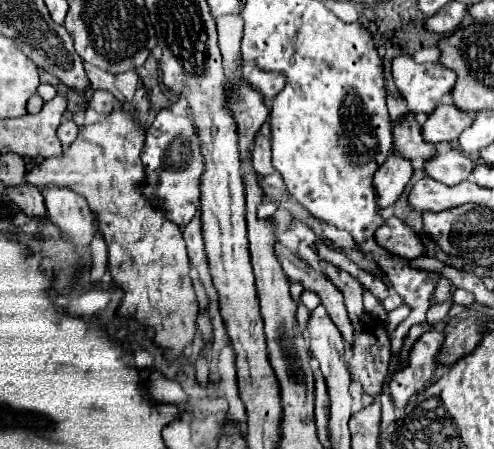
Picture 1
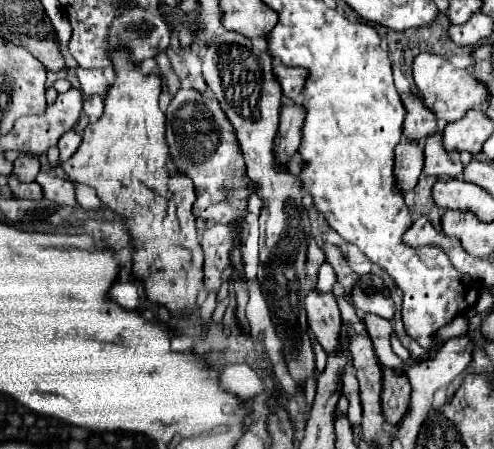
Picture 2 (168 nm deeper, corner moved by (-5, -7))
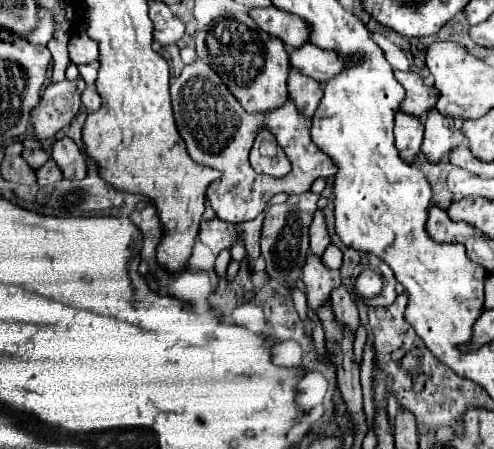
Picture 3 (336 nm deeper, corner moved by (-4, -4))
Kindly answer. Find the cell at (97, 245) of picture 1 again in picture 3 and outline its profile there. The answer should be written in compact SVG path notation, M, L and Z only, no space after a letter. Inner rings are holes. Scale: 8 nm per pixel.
M68 136L54 142L52 158L60 166L64 178L82 180L86 176L86 160L84 160L80 148Z

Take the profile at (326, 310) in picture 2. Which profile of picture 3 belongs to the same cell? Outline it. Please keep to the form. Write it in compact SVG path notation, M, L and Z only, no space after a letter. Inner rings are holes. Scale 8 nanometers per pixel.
M314 254L308 256L302 272L304 272L302 280L306 284L308 306L312 310L316 310L318 306L322 306L328 300L332 288L340 286L340 272L338 270L328 270L322 264L322 258L314 256Z

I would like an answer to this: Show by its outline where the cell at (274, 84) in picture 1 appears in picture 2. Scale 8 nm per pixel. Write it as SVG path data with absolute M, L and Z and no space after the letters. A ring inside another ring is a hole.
M273 61L273 75L277 75L277 81L281 83L283 95L299 101L301 99L301 89L307 77L307 71L301 67L285 67L279 61Z

